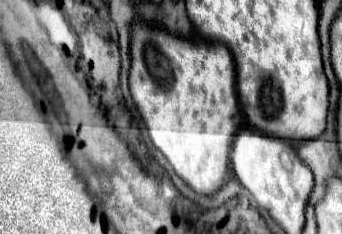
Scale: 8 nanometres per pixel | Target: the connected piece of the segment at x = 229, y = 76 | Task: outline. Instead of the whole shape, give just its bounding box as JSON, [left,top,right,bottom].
[130,18,240,194]

